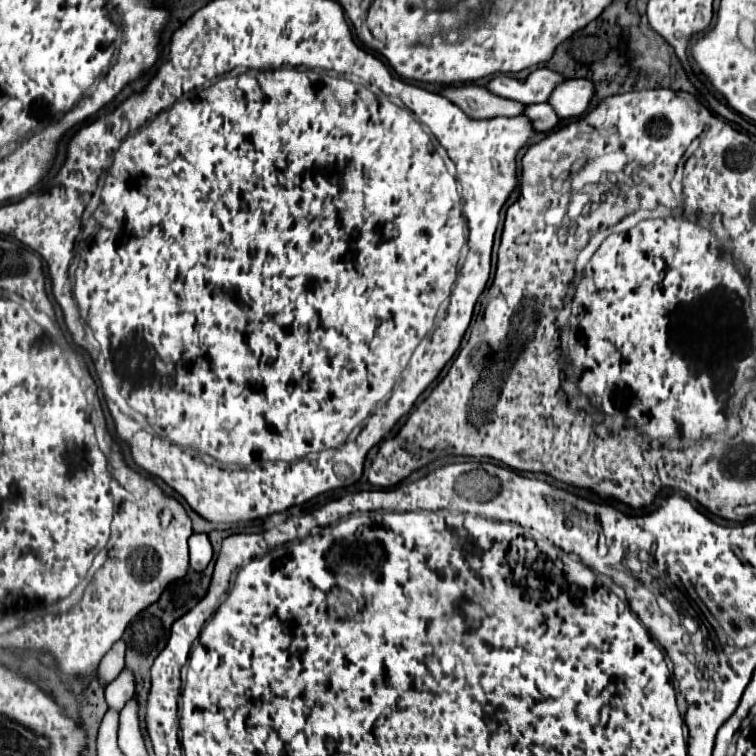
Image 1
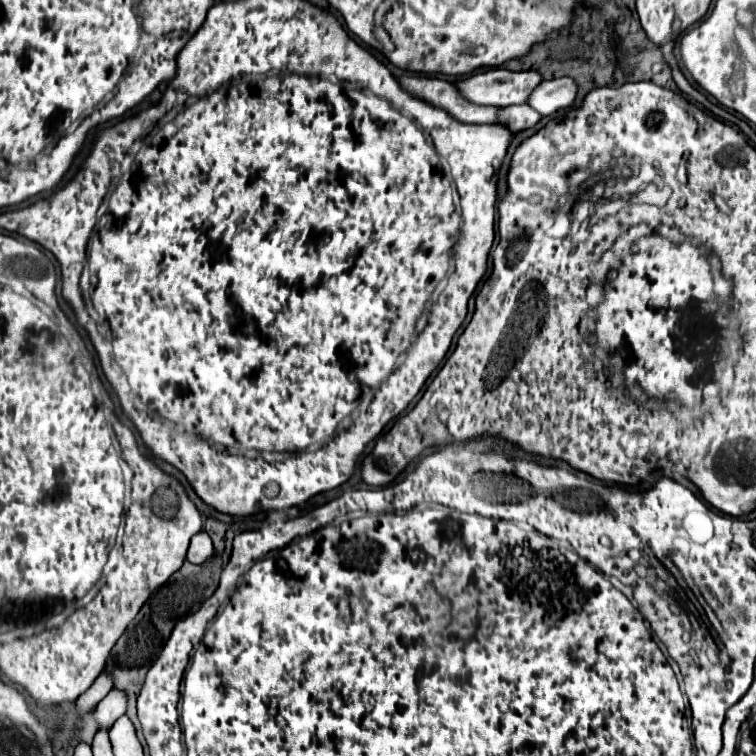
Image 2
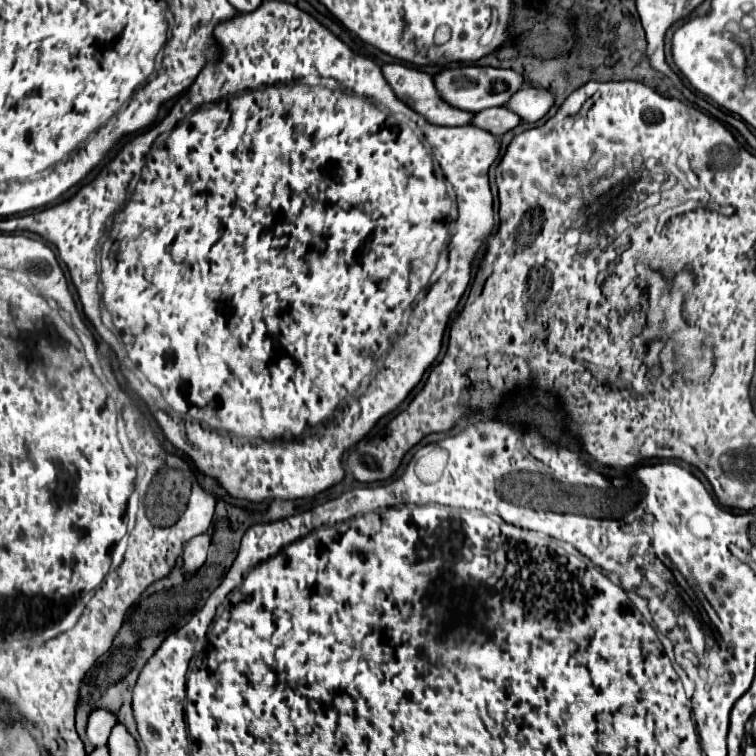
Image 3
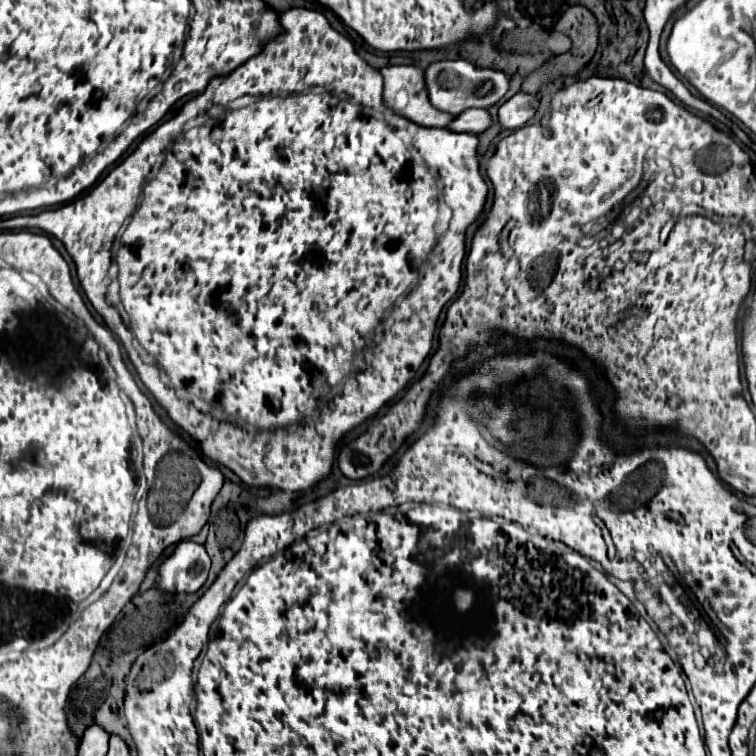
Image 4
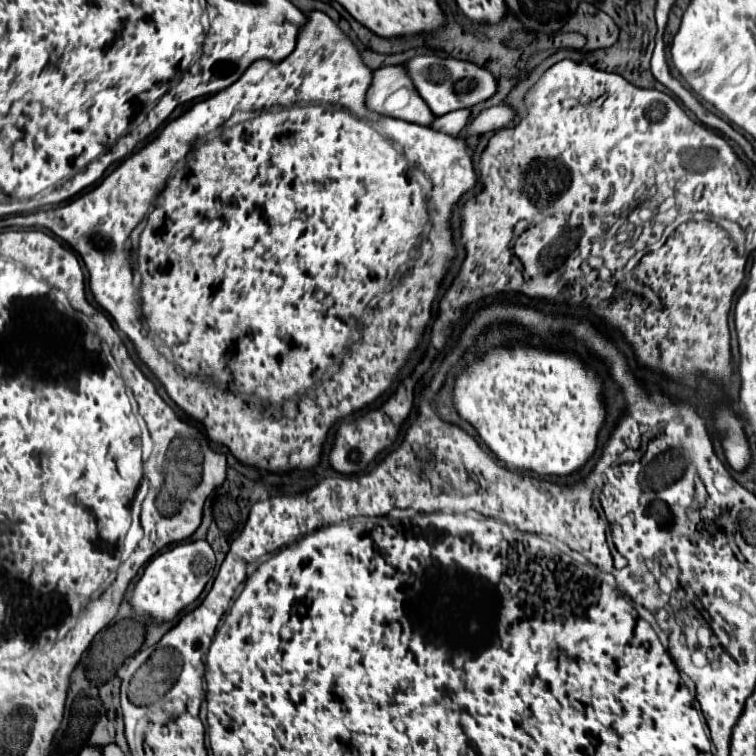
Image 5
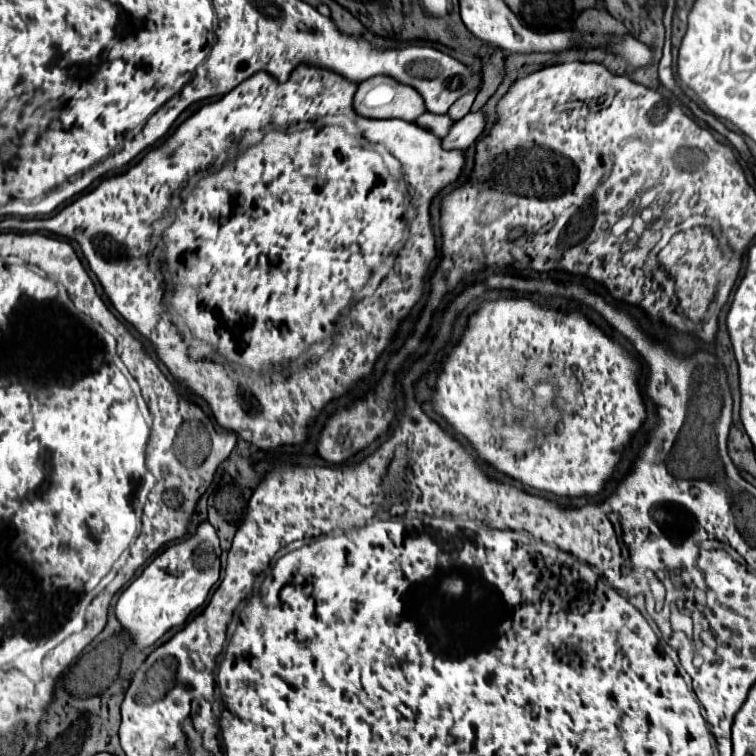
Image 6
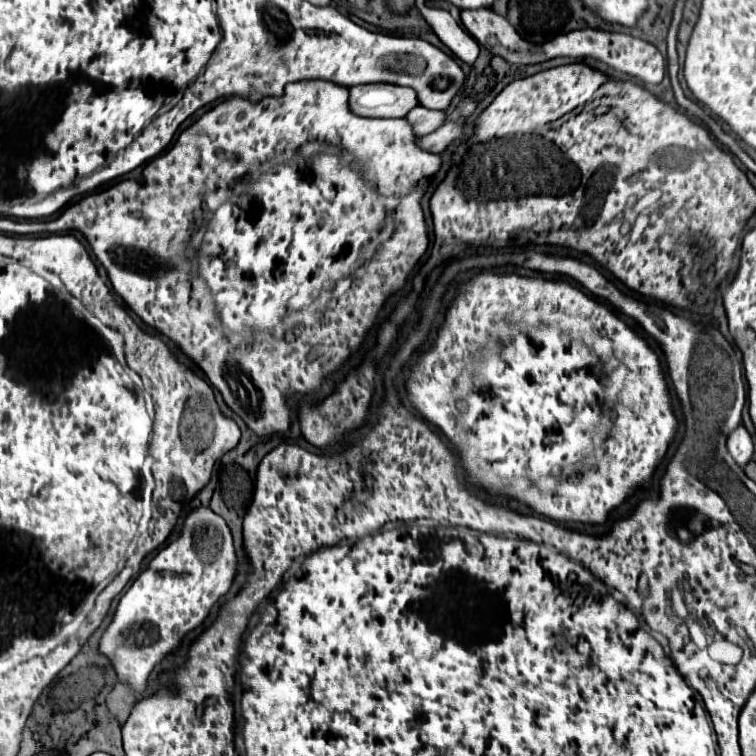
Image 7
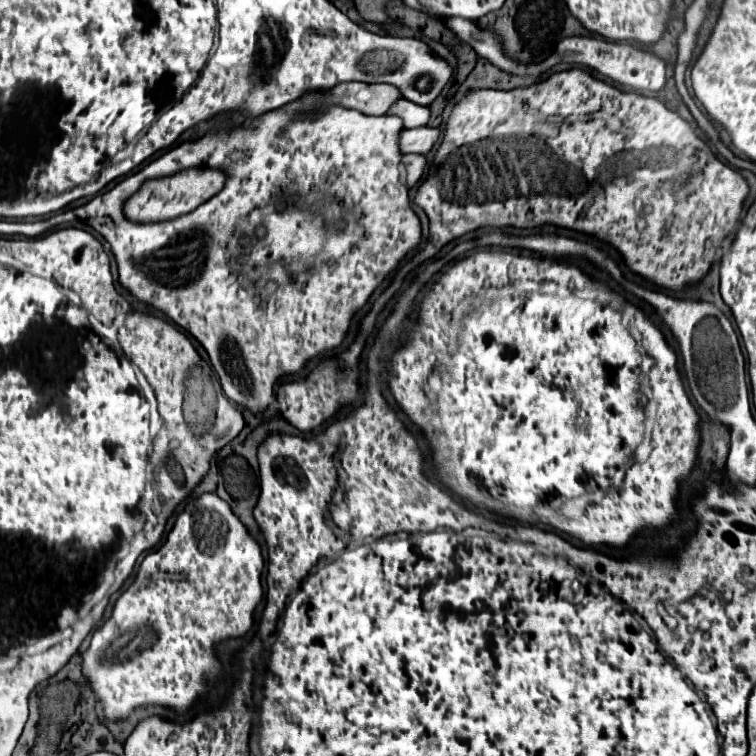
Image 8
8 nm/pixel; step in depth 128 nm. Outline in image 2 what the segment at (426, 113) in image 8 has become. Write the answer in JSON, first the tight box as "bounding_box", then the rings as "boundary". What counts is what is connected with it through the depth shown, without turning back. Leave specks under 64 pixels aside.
{"bounding_box":[496,104,542,132],"boundary":[[[522,104],[522,106],[506,106],[506,108],[502,108],[496,122],[508,126],[512,132],[520,132],[520,130],[534,128],[540,120],[542,120],[542,114],[538,114],[528,104]]]}

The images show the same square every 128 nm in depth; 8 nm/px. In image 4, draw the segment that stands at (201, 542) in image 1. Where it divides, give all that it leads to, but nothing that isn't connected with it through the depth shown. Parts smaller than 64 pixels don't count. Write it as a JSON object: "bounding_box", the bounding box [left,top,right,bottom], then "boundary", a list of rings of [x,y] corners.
{"bounding_box":[156,540,210,592],"boundary":[[[184,540],[158,568],[156,586],[164,592],[196,592],[208,578],[210,556],[202,544]]]}

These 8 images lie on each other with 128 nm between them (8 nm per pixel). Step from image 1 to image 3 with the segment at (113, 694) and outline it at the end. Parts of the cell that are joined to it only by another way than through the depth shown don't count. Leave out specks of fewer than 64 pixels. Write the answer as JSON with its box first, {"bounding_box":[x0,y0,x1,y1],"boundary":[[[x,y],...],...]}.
{"bounding_box":[86,710,118,746],"boundary":[[[92,710],[88,718],[88,730],[86,736],[92,742],[92,746],[104,746],[108,742],[110,730],[116,726],[118,718],[110,714],[110,710]]]}

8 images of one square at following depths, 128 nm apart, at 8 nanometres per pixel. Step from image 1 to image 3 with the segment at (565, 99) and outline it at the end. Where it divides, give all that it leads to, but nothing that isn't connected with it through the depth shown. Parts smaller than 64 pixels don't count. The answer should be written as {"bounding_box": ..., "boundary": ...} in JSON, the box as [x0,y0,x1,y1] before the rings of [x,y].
{"bounding_box":[506,86,554,122],"boundary":[[[524,86],[506,104],[508,110],[516,112],[524,122],[538,122],[554,106],[554,94],[546,88]]]}

